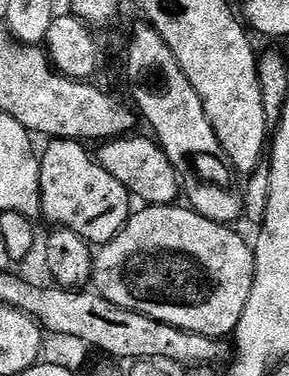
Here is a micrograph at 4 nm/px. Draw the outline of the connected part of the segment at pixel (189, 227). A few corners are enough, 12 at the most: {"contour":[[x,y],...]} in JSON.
{"contour":[[145,205],[90,278],[129,314],[224,340],[256,256],[231,225]]}

